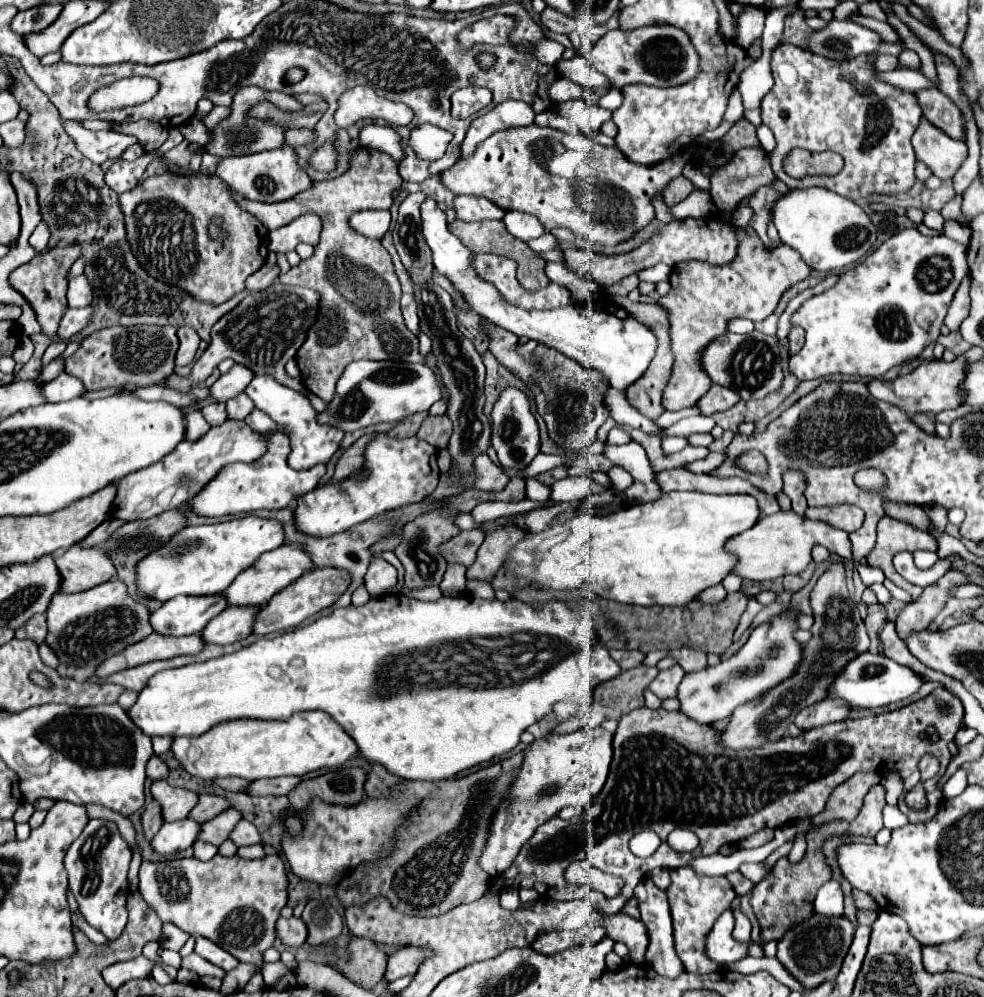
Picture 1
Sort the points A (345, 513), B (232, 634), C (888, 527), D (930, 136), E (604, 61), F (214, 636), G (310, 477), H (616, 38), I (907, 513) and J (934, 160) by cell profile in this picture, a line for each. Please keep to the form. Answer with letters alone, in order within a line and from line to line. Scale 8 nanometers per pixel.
A
B F
C
D J
E H
G
I

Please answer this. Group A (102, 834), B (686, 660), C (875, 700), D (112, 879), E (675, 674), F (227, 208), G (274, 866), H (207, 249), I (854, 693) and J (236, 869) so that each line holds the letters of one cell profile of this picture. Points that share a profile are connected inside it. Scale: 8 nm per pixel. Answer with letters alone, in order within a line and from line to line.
A D
B
C I
E
F H
G J

